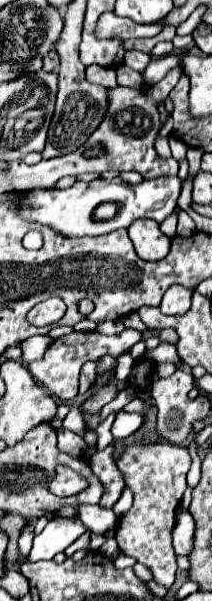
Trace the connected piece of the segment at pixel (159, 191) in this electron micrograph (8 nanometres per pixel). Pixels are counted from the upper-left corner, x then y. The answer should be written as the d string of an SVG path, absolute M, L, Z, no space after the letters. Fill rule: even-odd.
M159 177L147 179L137 185L125 183L123 179L95 179L91 183L75 183L69 189L33 189L25 193L27 205L21 209L21 217L29 221L39 221L43 225L53 227L55 231L63 233L65 237L83 237L83 235L105 235L115 229L127 229L137 219L153 219L163 223L177 207L177 197L181 193L181 179L179 177ZM101 203L117 203L117 213L113 219L101 221L93 219L93 211Z

